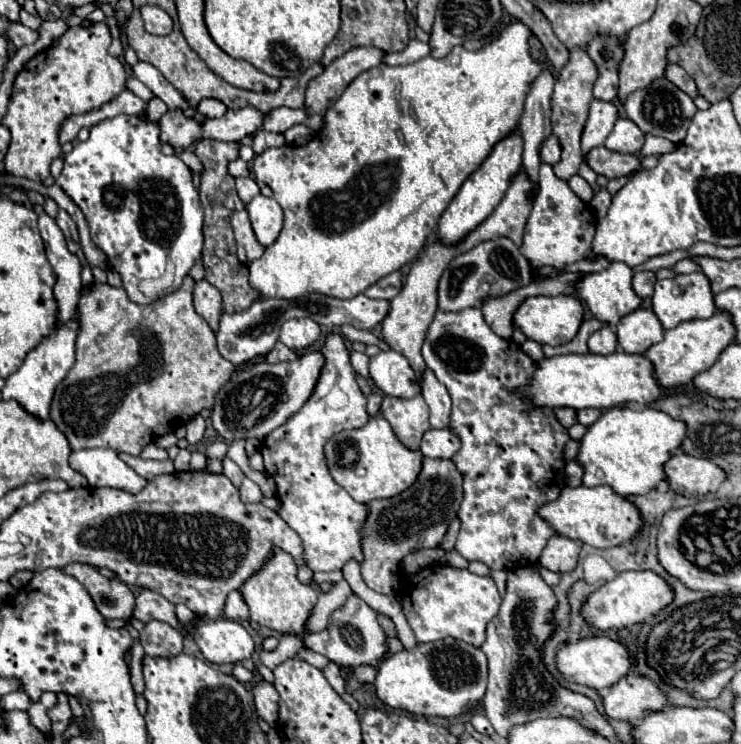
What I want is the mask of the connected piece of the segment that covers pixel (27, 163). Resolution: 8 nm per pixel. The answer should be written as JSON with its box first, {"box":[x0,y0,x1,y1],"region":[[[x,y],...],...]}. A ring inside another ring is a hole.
{"box":[1,22,127,182],"region":[[[95,22],[91,28],[73,26],[61,36],[61,40],[55,48],[47,48],[47,50],[39,52],[17,74],[15,84],[13,84],[13,94],[9,100],[9,110],[1,120],[1,124],[7,126],[13,136],[11,146],[5,156],[5,170],[9,174],[25,176],[35,182],[45,180],[49,176],[51,162],[61,154],[59,128],[61,128],[63,120],[73,114],[85,114],[85,112],[97,110],[103,104],[107,104],[109,100],[113,100],[119,92],[125,90],[127,72],[117,58],[109,56],[109,52],[107,52],[109,44],[111,44],[111,34],[109,34],[109,28],[105,22]]]}

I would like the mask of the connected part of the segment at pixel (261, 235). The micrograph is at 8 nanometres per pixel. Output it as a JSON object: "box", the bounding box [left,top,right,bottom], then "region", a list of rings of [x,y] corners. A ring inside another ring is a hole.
{"box":[245,194,283,246],"region":[[[259,194],[245,204],[245,210],[249,212],[249,220],[253,224],[257,240],[263,246],[271,246],[283,228],[283,210],[277,200]]]}

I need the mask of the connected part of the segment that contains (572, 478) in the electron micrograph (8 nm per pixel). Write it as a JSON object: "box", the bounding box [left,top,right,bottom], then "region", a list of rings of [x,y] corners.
{"box":[565,460,583,486],"region":[[[571,460],[571,462],[566,463],[565,476],[567,476],[567,484],[569,484],[569,486],[581,486],[583,468],[581,468],[575,460]]]}

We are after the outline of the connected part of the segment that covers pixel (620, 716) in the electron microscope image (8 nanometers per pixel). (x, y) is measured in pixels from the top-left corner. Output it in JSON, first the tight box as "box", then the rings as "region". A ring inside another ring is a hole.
{"box":[603,672,667,722],"region":[[[629,672],[617,684],[609,688],[609,694],[603,696],[605,716],[613,720],[639,722],[647,714],[667,706],[667,696],[647,678],[637,672]]]}

